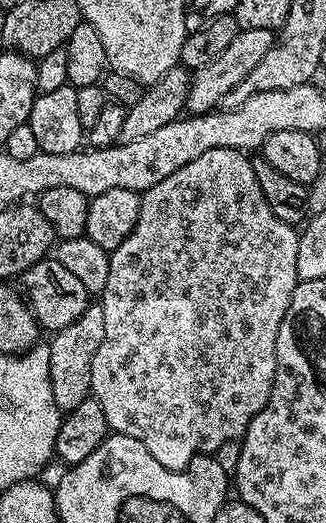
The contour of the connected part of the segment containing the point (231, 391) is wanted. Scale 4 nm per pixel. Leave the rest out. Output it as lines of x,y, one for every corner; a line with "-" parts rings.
210,148
210,152
202,152
202,156
198,156
198,160
190,160
190,164
185,164
182,168
178,168
178,172
166,176
166,180
161,180
160,183
154,184
154,188
150,188
140,194
138,224
134,226
134,232
130,232
130,236
126,236
126,240
122,240
122,244
118,244
118,248
110,251
108,256
110,260
110,276
106,280
106,288
98,302
98,305
102,308
102,316
106,316
106,324
104,325
102,344
98,344
98,352
94,352
94,360
90,364
90,380
92,381
90,394
91,397
98,400
98,404
102,404
102,412
106,412
109,431
125,434
134,440
138,440
138,444
142,444
142,448
146,448
146,452
150,452
150,456
154,456
154,460
158,460
158,464
162,464
162,468
170,468
181,472
189,469
193,458
215,455
216,450
222,448
222,444
235,442
243,438
250,420
254,420
254,416
258,416
258,412
262,412
262,408
270,400
270,392
274,384
274,376
276,375
278,328
282,324
282,316
286,316
286,308
290,308
290,296
294,296
294,288
298,281
299,239
300,235
297,227
278,220
278,216
274,216
274,212
270,212
270,204
266,204
266,196
262,196
262,188
258,188
258,176
254,176
252,158
242,150

